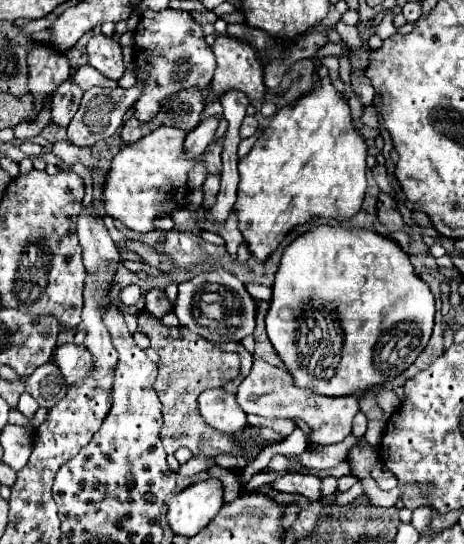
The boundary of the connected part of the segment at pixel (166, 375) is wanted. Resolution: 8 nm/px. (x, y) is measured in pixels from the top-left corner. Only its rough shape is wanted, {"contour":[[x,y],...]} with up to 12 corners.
{"contour":[[148,313],[138,329],[160,355],[166,453],[240,453],[208,429],[202,391],[236,379],[240,355]]}

